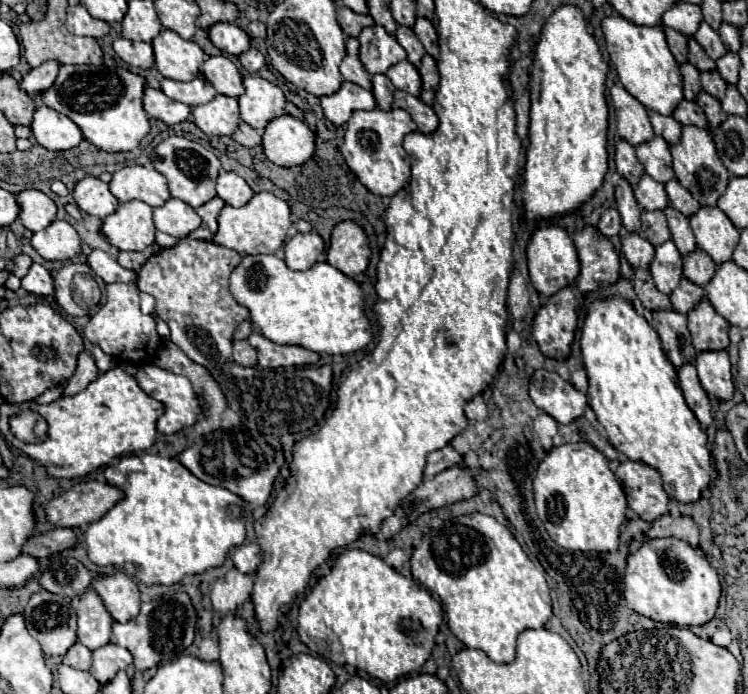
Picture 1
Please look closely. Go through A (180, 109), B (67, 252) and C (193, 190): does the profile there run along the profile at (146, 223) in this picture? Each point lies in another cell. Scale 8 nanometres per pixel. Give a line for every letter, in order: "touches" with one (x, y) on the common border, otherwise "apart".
A: apart
B: apart
C: apart

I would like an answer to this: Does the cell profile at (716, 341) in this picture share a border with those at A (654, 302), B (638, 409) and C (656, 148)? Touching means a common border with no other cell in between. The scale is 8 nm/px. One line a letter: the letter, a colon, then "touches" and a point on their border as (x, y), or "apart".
A: apart
B: apart
C: apart

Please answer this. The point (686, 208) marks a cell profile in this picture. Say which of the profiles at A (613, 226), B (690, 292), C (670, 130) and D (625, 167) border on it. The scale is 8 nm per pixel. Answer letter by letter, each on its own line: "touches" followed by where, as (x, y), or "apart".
A: apart
B: apart
C: apart
D: apart

